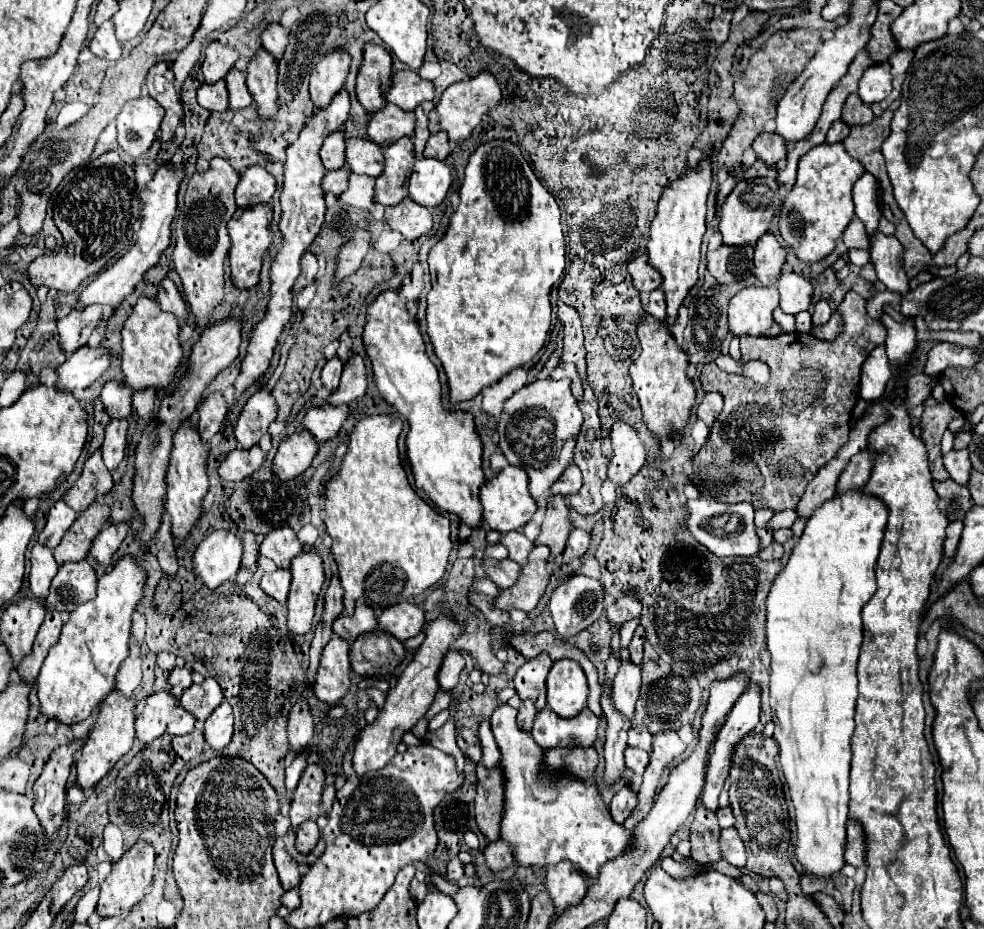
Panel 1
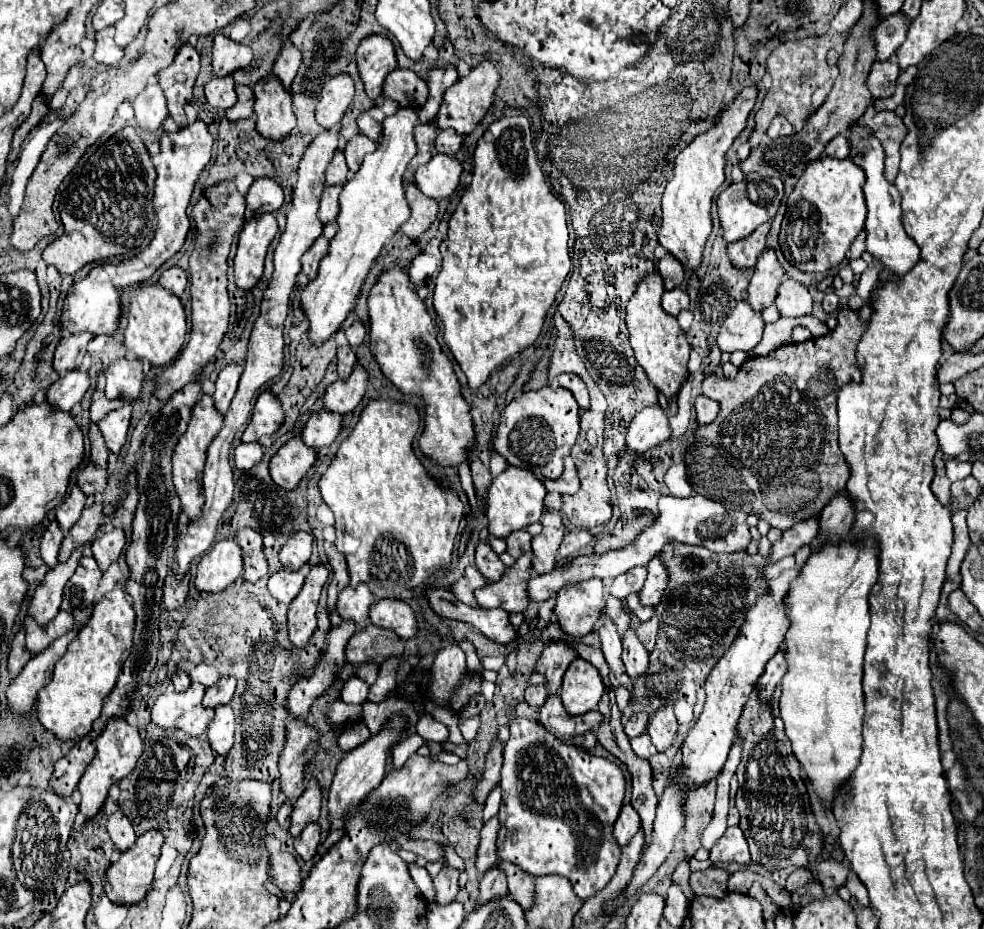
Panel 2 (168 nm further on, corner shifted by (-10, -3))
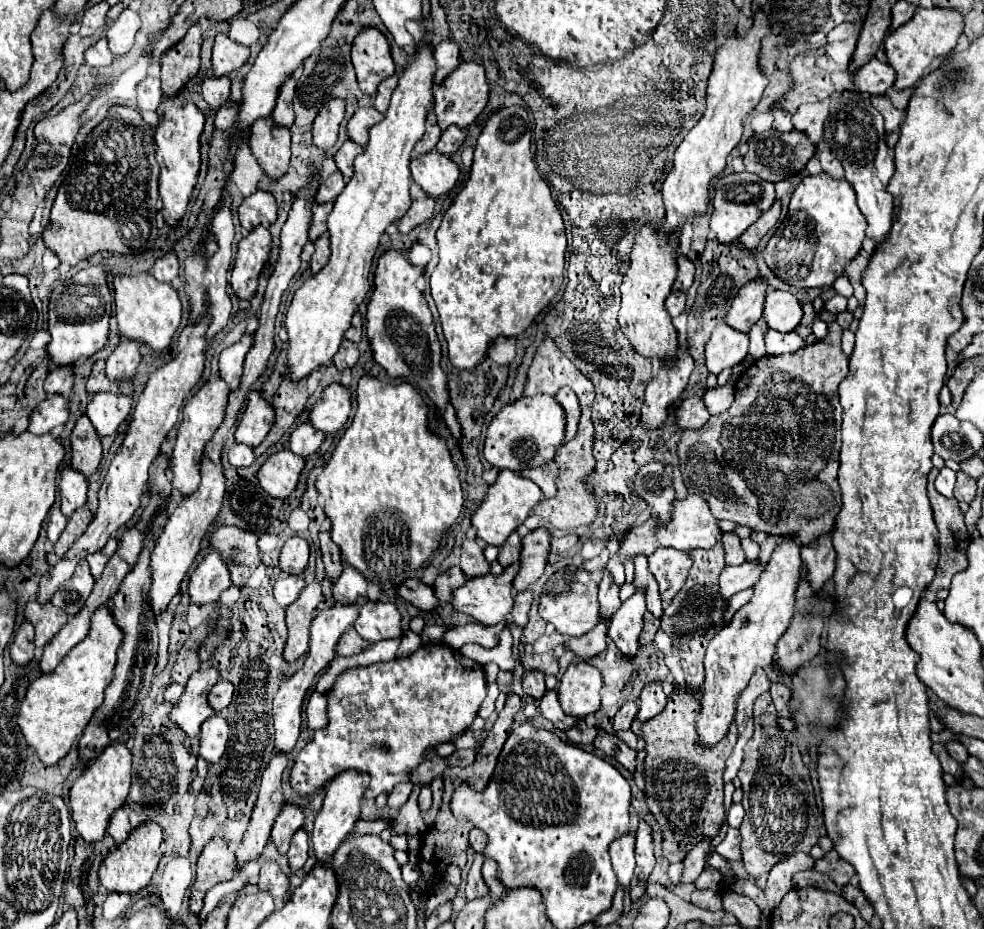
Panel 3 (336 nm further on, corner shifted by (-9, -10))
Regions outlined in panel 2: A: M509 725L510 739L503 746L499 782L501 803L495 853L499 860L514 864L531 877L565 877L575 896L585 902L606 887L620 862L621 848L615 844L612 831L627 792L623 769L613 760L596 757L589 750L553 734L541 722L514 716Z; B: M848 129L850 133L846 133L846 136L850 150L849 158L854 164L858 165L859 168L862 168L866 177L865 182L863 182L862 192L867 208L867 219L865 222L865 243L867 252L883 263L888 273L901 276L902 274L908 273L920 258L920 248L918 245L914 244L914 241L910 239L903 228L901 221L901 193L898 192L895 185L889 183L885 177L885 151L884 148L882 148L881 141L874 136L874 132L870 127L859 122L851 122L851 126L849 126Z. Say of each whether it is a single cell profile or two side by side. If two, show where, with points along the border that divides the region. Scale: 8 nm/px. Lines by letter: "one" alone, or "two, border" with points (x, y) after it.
A: one
B: one

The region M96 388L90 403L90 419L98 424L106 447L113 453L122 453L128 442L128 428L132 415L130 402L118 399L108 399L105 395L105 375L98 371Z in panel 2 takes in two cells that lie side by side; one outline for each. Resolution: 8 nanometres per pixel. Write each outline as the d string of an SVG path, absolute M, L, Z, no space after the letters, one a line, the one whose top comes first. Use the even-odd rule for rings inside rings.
M98 371L97 375L96 388L91 397L89 410L90 419L96 424L99 423L99 418L105 417L112 410L119 409L125 402L121 398L108 399L105 395L105 375L103 371Z
M124 402L119 409L112 410L105 417L99 418L98 430L109 451L118 454L124 451L128 442L127 434L132 410L130 402Z

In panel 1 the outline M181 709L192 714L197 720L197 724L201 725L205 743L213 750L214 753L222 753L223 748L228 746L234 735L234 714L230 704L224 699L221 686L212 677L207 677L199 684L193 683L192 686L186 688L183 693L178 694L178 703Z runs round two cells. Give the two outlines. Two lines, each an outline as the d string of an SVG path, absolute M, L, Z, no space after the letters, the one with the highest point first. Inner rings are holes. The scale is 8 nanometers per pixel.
M206 676L203 682L193 683L183 693L178 694L177 705L192 714L197 724L201 725L222 704L223 700L224 693L222 693L221 686L214 678Z
M224 699L222 704L201 724L205 743L214 753L222 753L234 735L234 714L230 704Z

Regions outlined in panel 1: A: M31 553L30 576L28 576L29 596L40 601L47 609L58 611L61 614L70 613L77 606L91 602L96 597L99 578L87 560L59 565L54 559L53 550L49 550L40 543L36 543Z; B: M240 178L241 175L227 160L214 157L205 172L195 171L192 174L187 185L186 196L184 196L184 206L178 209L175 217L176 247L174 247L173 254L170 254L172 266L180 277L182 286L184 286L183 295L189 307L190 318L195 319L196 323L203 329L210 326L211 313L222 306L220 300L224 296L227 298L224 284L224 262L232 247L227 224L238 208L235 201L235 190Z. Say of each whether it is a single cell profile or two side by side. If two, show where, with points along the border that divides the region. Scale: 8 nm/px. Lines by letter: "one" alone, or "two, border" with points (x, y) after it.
A: two, border (59, 565), (49, 583), (45, 604)
B: one

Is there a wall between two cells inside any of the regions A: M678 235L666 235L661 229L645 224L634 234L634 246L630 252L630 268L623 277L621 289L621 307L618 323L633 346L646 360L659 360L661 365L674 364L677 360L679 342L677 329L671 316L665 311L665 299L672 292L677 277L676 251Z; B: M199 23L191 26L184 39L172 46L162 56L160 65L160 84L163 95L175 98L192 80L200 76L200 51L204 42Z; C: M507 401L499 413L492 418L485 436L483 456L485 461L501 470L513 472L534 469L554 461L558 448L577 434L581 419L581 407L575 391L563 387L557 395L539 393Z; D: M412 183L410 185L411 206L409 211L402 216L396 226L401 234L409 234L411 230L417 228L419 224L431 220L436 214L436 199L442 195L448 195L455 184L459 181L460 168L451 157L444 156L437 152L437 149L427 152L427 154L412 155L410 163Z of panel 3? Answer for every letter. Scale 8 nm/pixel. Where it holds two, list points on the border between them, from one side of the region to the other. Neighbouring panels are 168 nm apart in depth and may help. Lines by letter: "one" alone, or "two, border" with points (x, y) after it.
A: one
B: one
C: two, border (554, 396), (565, 414), (565, 441)
D: two, border (412, 181), (424, 191), (435, 199)

